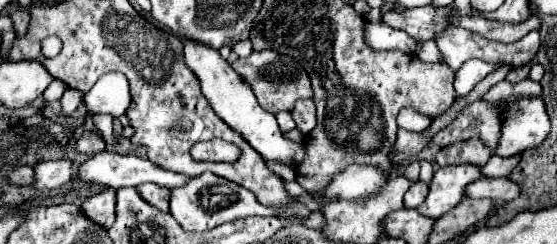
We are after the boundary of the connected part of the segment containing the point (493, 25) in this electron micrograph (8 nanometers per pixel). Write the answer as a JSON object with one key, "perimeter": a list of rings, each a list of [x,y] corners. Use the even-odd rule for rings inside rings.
{"perimeter":[[[463,16],[463,18],[449,18],[451,26],[461,26],[467,28],[471,32],[481,34],[483,38],[495,40],[495,42],[517,42],[521,40],[527,32],[531,30],[539,30],[539,18],[531,16],[529,20],[521,22],[521,24],[507,24],[507,22],[487,22],[485,18],[475,18],[475,16]]]}

